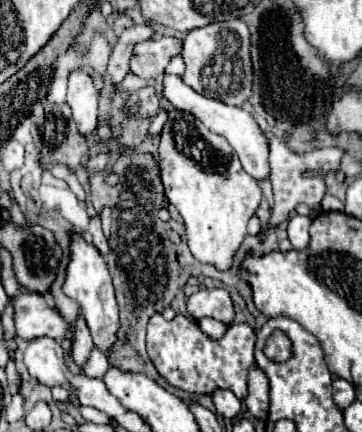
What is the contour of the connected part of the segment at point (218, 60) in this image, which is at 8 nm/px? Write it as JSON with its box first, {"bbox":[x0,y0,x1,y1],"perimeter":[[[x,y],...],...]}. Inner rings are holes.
{"bbox":[182,18,254,106],"perimeter":[[[240,18],[190,30],[184,36],[182,58],[186,62],[186,72],[182,76],[184,82],[202,96],[220,100],[230,106],[242,106],[250,100],[254,78],[250,58],[250,30]]]}

